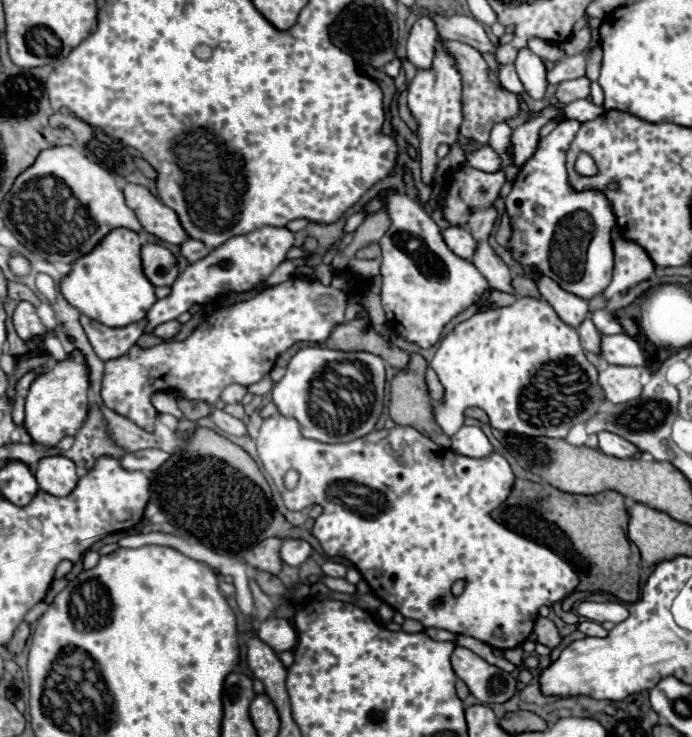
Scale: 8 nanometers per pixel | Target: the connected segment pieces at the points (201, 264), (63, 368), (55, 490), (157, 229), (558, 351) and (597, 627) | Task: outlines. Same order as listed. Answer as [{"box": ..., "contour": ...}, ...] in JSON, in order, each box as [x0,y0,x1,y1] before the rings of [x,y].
[{"box":[144,227,294,333],"contour":[[[262,227],[248,235],[238,235],[228,239],[218,249],[212,249],[208,257],[192,263],[180,273],[172,285],[172,293],[166,299],[158,299],[146,315],[144,333],[152,333],[160,323],[178,319],[194,303],[210,303],[228,293],[240,293],[254,289],[256,283],[264,281],[284,259],[294,243],[294,235],[286,227]]]},{"box":[24,351,88,447],"contour":[[[74,351],[70,355],[70,361],[60,361],[56,367],[46,369],[42,375],[36,377],[32,387],[28,389],[26,395],[26,419],[24,419],[24,429],[32,437],[36,445],[42,447],[54,447],[58,445],[64,437],[76,435],[88,415],[88,367],[84,367],[84,357]]]},{"box":[36,457,78,497],"contour":[[[44,457],[36,467],[36,481],[42,491],[64,497],[78,483],[76,465],[66,457]]]},{"box":[124,183,190,245],"contour":[[[128,183],[128,185],[124,185],[124,195],[126,195],[128,207],[134,209],[144,231],[152,233],[156,239],[162,239],[162,241],[174,243],[174,245],[180,245],[186,239],[190,239],[188,233],[184,231],[184,227],[180,225],[176,211],[166,207],[148,189]]]},{"box":[430,297,604,439],"contour":[[[520,297],[510,307],[476,313],[468,321],[458,323],[454,331],[442,339],[430,367],[438,373],[446,389],[446,399],[434,409],[434,419],[450,437],[462,427],[464,411],[468,407],[480,407],[488,413],[494,429],[528,437],[560,439],[566,437],[574,425],[592,419],[604,401],[604,391],[598,385],[598,371],[586,359],[576,329],[568,327],[544,299]]]},{"box":[578,621,608,637],"contour":[[[580,621],[578,629],[588,637],[606,637],[608,633],[600,623],[592,623],[592,621]]]}]

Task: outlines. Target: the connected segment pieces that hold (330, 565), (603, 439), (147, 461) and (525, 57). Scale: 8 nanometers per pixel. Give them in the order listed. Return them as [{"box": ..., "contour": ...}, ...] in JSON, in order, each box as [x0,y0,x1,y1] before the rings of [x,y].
[{"box":[322,561,347,577],"contour":[[[326,561],[322,565],[322,573],[326,577],[346,577],[347,567],[342,563],[336,563],[336,561]]]},{"box":[598,431,638,459],"contour":[[[600,431],[598,433],[598,443],[600,443],[600,451],[606,453],[606,455],[612,455],[612,457],[620,457],[620,459],[626,459],[626,457],[632,457],[638,447],[628,443],[626,439],[618,437],[618,435],[612,435],[610,431]]]},{"box":[120,449,170,471],"contour":[[[146,449],[136,453],[126,453],[120,459],[120,465],[128,471],[156,471],[170,455],[160,449]]]},{"box":[516,49,546,99],"contour":[[[520,49],[516,55],[516,63],[520,81],[526,87],[526,93],[534,99],[542,99],[546,93],[546,69],[538,55],[534,55],[530,49]]]}]

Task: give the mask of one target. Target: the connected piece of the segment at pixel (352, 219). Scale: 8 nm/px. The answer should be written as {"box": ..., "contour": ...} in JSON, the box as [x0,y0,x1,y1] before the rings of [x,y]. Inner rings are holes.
{"box":[344,212,367,234],"contour":[[[359,212],[348,216],[344,225],[344,232],[347,234],[356,231],[356,229],[365,221],[366,217],[367,213],[364,212]]]}

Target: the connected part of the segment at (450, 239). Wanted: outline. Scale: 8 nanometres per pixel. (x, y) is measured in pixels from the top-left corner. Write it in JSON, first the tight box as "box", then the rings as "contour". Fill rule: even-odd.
{"box":[442,227,478,259],"contour":[[[448,227],[442,231],[442,237],[444,237],[446,245],[462,259],[472,259],[474,251],[478,247],[478,241],[464,227]]]}

